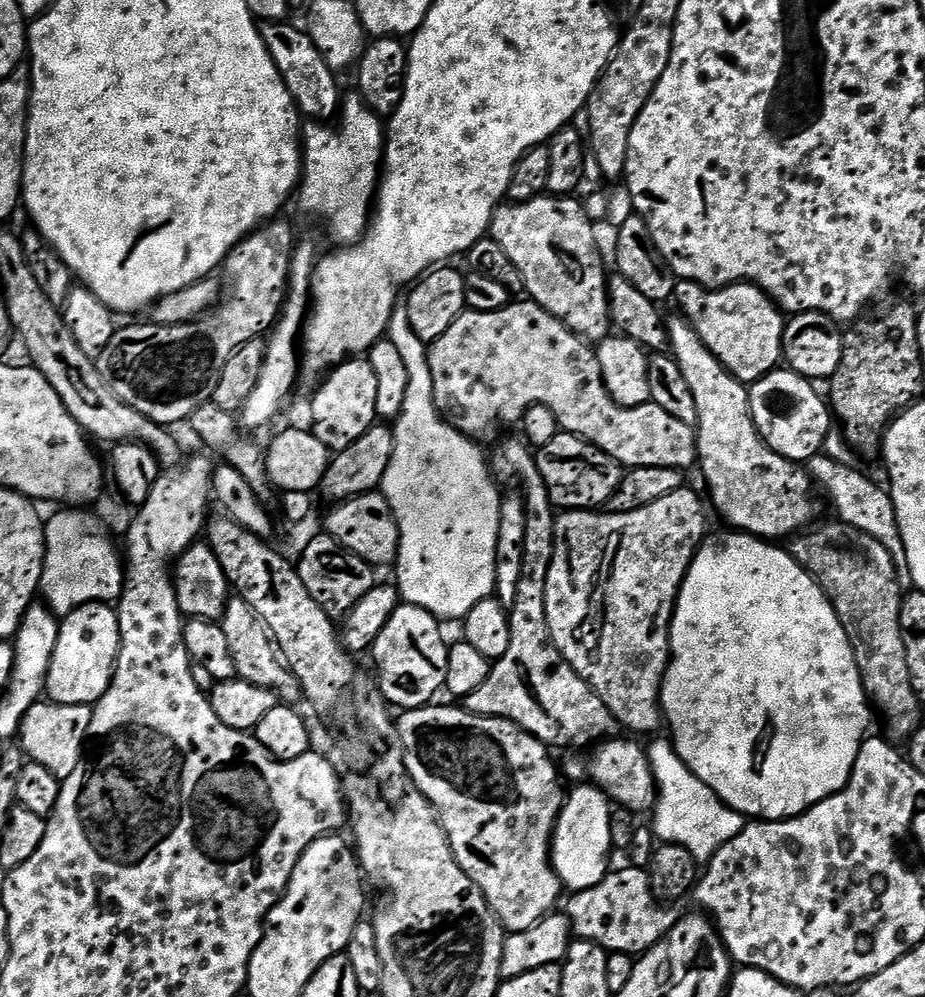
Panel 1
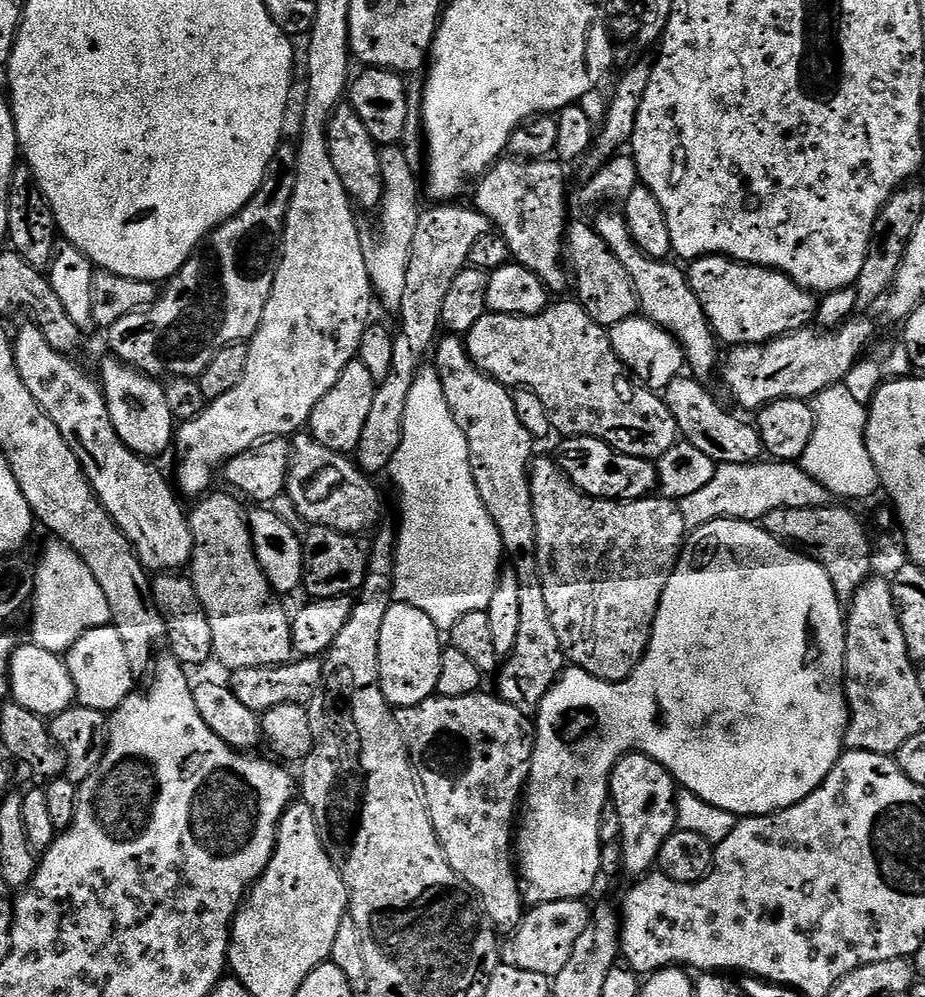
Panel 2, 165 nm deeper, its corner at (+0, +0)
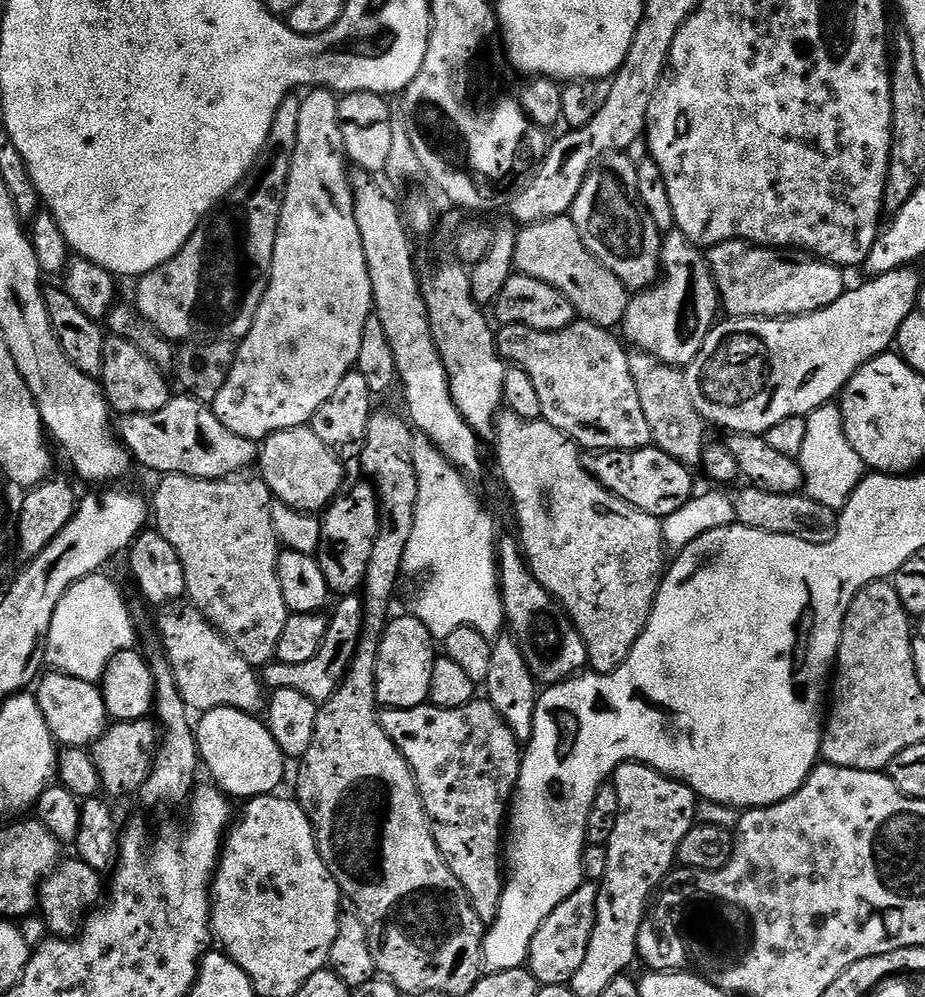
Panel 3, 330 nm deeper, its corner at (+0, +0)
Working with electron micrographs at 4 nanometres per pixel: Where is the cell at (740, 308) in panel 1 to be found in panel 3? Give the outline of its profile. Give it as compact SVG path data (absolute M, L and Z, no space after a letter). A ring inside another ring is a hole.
M727 240L707 249L708 265L712 268L712 276L716 280L716 289L720 295L720 307L729 317L741 316L801 316L814 310L822 310L838 298L846 290L844 284L845 269L829 264L827 260L810 258L803 250L780 250L765 248L759 244L750 244L747 240Z

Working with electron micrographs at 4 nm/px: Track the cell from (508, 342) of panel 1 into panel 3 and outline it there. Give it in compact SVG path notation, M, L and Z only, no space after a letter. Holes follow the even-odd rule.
M581 319L566 326L566 330L557 332L539 332L530 330L530 326L505 324L496 332L496 347L509 365L530 374L530 382L534 382L534 390L538 390L538 402L542 402L543 420L562 430L562 434L570 437L581 449L633 452L652 444L650 422L646 422L646 414L642 414L642 402L638 402L638 386L634 386L634 378L630 374L630 352L619 335Z

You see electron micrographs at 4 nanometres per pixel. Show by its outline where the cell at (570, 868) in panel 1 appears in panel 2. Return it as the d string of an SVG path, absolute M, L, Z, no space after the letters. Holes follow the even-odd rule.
M715 520L695 529L684 551L680 553L680 561L676 563L676 569L672 571L672 577L669 578L660 599L660 609L652 627L652 641L648 643L648 653L632 676L618 684L609 684L581 668L565 667L535 713L536 754L532 759L532 772L528 776L526 803L523 805L518 831L514 836L514 848L518 853L518 875L527 903L535 906L559 900L579 900L587 897L587 892L595 886L596 876L601 875L600 816L610 804L612 773L629 752L644 752L654 758L672 775L683 791L692 792L702 798L705 804L733 812L738 818L771 816L801 804L808 795L821 788L824 780L839 763L848 735L848 697L844 694L845 631L846 616L842 611L842 601L836 596L830 574L826 574L826 570L822 570L818 562L786 544L781 544L756 522Z

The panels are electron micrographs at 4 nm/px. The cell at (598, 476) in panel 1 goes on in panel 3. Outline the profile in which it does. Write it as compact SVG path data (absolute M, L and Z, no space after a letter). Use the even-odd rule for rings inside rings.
M649 446L633 452L596 452L583 457L584 469L608 492L613 492L630 506L642 510L646 514L658 517L674 514L674 510L682 510L686 502L692 499L693 473L682 462L670 458L662 449Z

